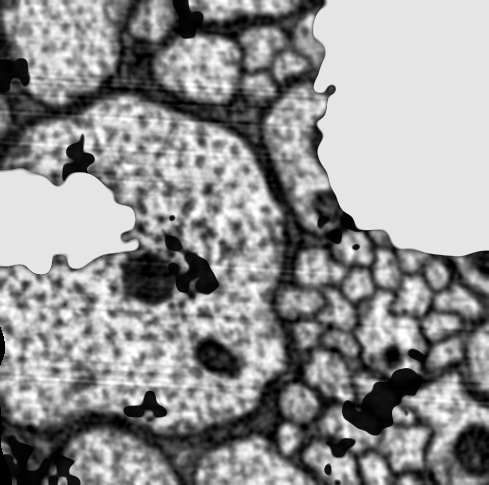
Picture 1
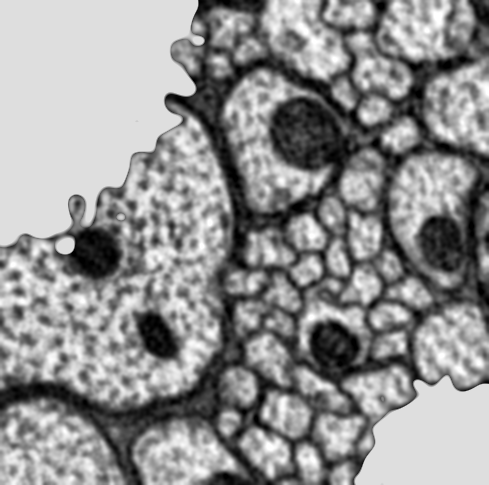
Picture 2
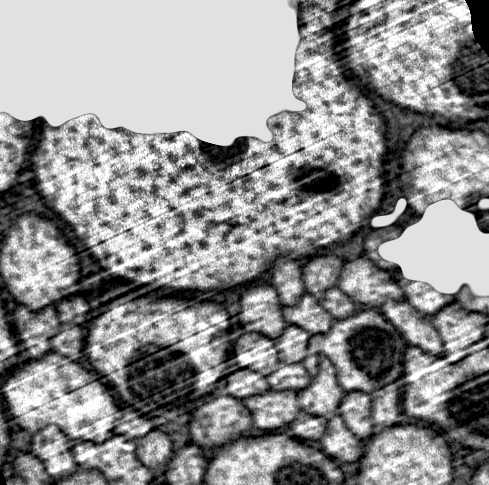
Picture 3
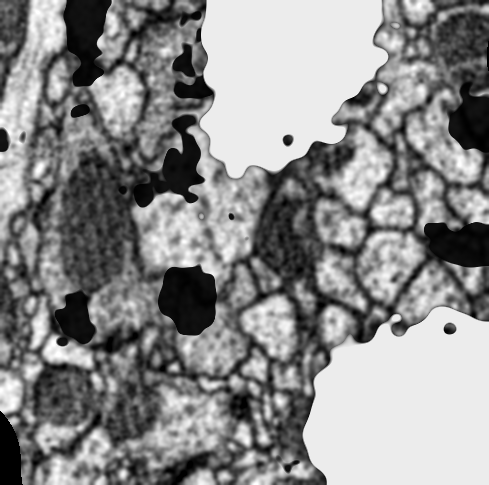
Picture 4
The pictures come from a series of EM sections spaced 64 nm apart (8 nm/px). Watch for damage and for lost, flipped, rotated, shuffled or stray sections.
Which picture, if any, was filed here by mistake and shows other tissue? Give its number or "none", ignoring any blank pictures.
4

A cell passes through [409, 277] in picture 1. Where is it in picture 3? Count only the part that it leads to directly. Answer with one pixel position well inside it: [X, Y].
[322, 397]

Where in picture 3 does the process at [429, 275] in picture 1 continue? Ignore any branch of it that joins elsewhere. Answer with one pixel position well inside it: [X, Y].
[307, 427]

